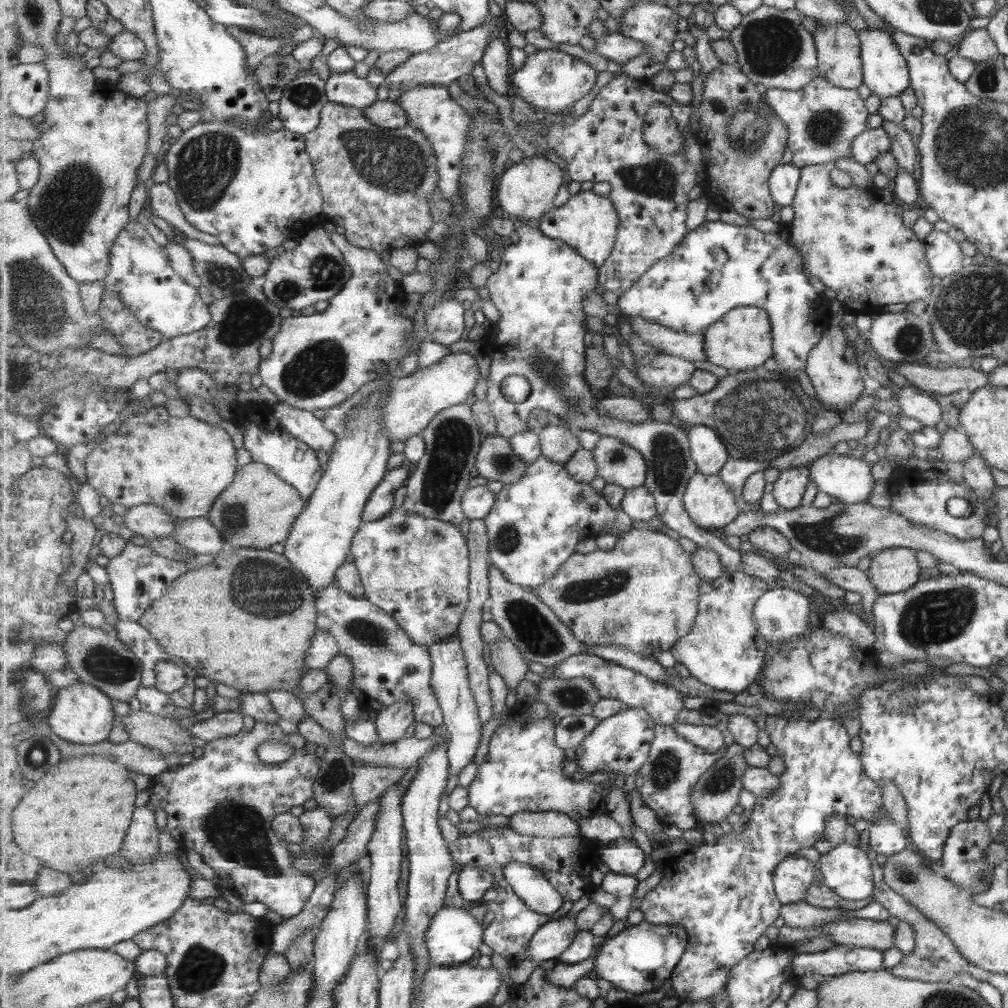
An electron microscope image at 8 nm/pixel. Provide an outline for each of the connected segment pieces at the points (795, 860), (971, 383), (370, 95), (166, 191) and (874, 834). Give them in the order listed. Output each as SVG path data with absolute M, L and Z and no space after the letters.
M791 854L774 872L776 894L784 905L803 902L807 888L813 882L815 866L804 857L795 857Z
M915 362L896 363L894 369L920 392L934 392L940 395L963 389L973 392L990 384L988 373L974 370L971 366L938 369Z
M353 71L331 73L326 81L326 93L329 101L358 109L369 108L377 101L377 88Z
M168 183L149 184L148 191L151 202L149 209L153 215L164 219L167 223L171 223L182 236L186 235L188 238L202 240L207 244L222 245L219 238L200 231L185 218L185 214L171 185Z
M889 819L875 821L867 828L869 831L869 843L867 845L876 854L883 854L886 857L905 849L905 840L907 840L905 830Z

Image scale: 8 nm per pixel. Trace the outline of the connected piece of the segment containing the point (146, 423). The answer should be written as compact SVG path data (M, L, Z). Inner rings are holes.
M164 405L153 406L146 413L141 413L120 422L120 427L111 434L107 434L104 441L89 455L87 461L87 484L93 485L101 496L109 500L111 504L121 504L127 510L143 505L157 505L165 509L171 516L178 519L191 519L208 517L211 509L214 507L216 500L234 483L236 474L238 473L239 466L237 465L237 448L231 440L231 436L225 432L220 426L207 424L199 418L195 418L189 414L185 418L175 418L169 415L167 408Z

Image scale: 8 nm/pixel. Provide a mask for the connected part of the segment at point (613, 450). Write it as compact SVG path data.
M601 437L593 451L598 476L607 484L632 489L646 484L648 466L642 452L615 437Z

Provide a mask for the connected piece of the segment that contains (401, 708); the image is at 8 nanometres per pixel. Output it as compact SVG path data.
M398 702L391 708L380 711L376 723L380 742L399 742L407 734L409 726L417 724L414 706L410 702Z

